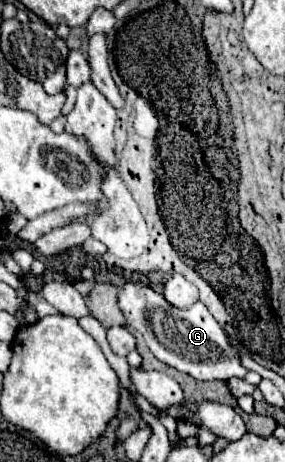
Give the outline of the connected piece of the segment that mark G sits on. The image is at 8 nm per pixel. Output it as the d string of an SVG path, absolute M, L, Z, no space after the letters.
M125 282L117 286L117 294L127 326L145 338L145 344L161 362L197 380L229 380L231 376L243 378L247 374L239 358L233 356L225 332L201 302L193 304L189 310L179 310L171 306L163 294L141 282Z

